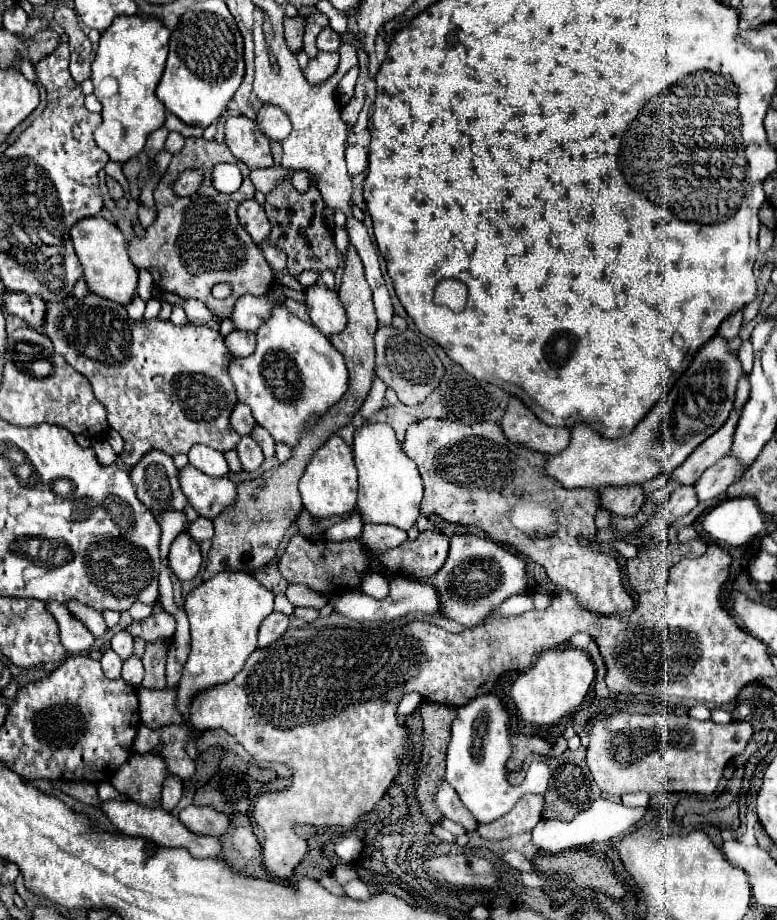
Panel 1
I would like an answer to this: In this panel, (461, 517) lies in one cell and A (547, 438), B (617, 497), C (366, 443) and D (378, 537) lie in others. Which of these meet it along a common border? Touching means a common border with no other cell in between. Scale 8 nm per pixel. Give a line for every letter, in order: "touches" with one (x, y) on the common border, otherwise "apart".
A: touches (520, 443)
B: touches (599, 498)
C: touches (419, 474)
D: apart

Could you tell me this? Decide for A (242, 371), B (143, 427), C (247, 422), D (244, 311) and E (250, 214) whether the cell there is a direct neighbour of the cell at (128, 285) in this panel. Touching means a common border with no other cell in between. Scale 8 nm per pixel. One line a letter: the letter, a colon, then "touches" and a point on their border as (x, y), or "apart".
A: apart
B: touches (107, 298)
C: apart
D: apart
E: apart

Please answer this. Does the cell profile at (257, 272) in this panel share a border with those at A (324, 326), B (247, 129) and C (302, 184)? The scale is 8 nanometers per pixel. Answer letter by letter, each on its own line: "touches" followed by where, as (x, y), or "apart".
A: apart
B: touches (236, 156)
C: apart

